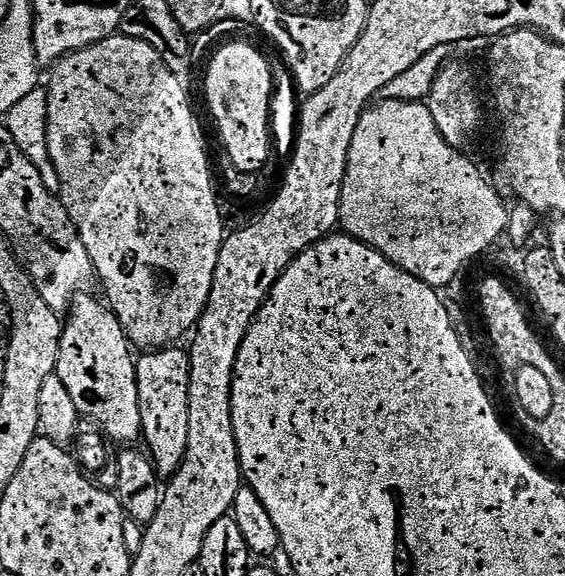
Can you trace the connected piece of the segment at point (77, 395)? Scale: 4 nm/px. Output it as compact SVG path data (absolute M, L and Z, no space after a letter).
M93 295L82 296L68 314L61 334L55 376L63 383L63 387L67 387L67 395L71 395L71 403L75 403L80 416L98 421L102 425L100 428L104 436L110 442L137 443L133 441L140 442L143 434L141 431L141 400L137 390L139 369L135 364L135 353L133 357L132 351L129 350L129 341L125 338L127 330L121 324L121 320L117 318L117 314L113 312L112 308L104 304L101 306L95 298L96 296Z

